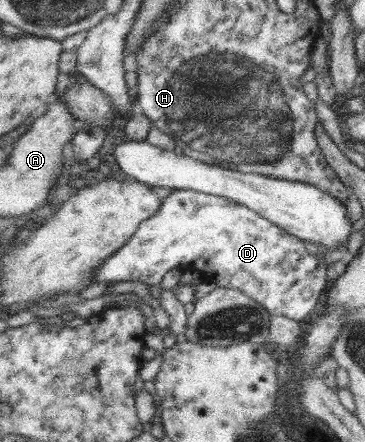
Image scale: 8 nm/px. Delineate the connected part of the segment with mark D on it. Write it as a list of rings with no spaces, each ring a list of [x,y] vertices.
[[[173,189],[171,194],[163,199],[159,213],[147,219],[131,242],[100,266],[93,284],[141,281],[150,286],[160,286],[166,273],[173,268],[179,268],[183,273],[200,272],[204,282],[243,291],[272,316],[284,316],[305,323],[310,311],[318,303],[318,297],[328,285],[327,267],[324,259],[318,259],[308,253],[301,239],[290,235],[250,208],[208,192]]]

